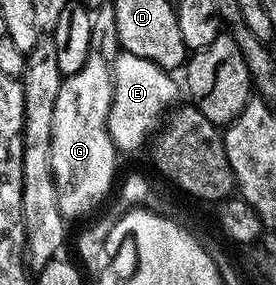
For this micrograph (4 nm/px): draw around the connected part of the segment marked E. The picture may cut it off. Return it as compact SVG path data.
M123 51L117 54L116 61L114 57L111 62L112 102L108 112L108 130L117 150L124 154L132 153L143 145L145 148L150 134L161 124L166 110L177 104L176 81L169 70L150 63L150 59L138 59L138 55Z

